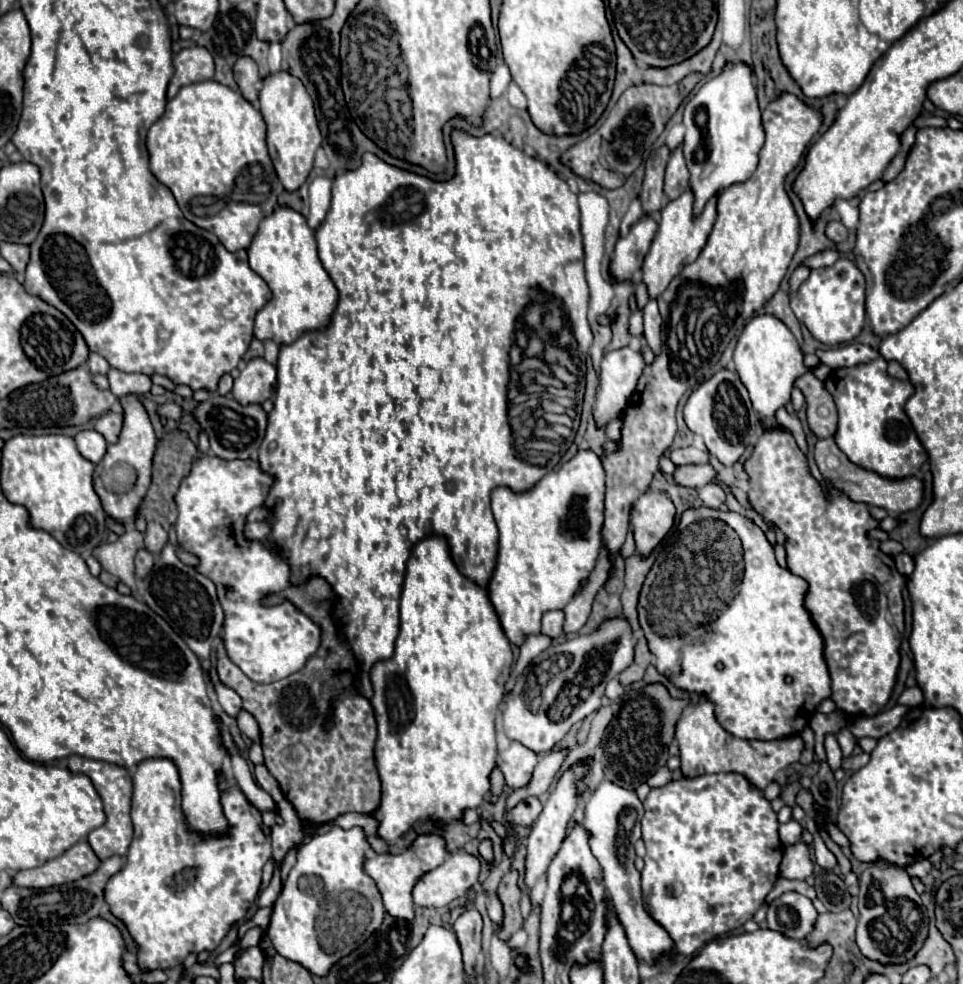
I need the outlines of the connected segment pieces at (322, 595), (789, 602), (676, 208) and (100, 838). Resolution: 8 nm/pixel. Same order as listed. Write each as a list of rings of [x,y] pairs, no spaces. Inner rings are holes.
[[[313,578],[305,586],[291,586],[263,598],[263,606],[279,606],[283,602],[291,602],[321,630],[321,646],[307,660],[303,670],[271,684],[251,682],[239,666],[227,658],[223,640],[219,640],[219,678],[243,698],[243,708],[259,722],[265,766],[303,820],[323,824],[345,812],[371,814],[379,806],[381,798],[381,782],[373,758],[377,736],[375,714],[371,702],[351,688],[351,682],[359,674],[359,666],[343,638],[337,636],[339,628],[331,618],[331,586],[321,578]],[[331,702],[335,702],[335,724],[329,732],[323,732],[323,722]]]
[[[701,508],[701,510],[687,510],[682,514],[678,530],[685,530],[691,522],[697,522],[699,518],[719,518],[737,532],[745,552],[745,576],[741,580],[739,594],[735,596],[735,600],[727,606],[727,610],[719,614],[715,622],[709,624],[703,638],[699,638],[693,644],[683,644],[683,640],[679,638],[659,638],[647,620],[648,595],[662,559],[658,558],[654,562],[644,581],[637,610],[649,650],[655,656],[655,668],[659,670],[659,674],[667,676],[677,688],[705,694],[707,700],[715,706],[717,722],[733,738],[781,740],[795,736],[809,726],[809,720],[813,718],[817,706],[831,696],[831,676],[827,674],[827,662],[823,658],[823,636],[819,634],[815,622],[811,622],[811,614],[807,614],[807,606],[803,606],[803,598],[807,596],[807,582],[803,582],[803,578],[791,574],[787,568],[781,568],[777,564],[773,544],[767,540],[763,530],[753,520],[731,510],[723,512],[723,510]]]
[[[687,190],[685,194],[681,194],[677,200],[669,202],[659,212],[657,234],[655,234],[651,250],[643,262],[643,284],[647,286],[647,294],[651,300],[659,298],[659,294],[663,294],[663,290],[669,286],[671,278],[675,278],[675,274],[679,274],[679,270],[683,270],[683,266],[687,266],[687,262],[695,262],[695,258],[703,250],[707,236],[715,222],[715,202],[717,202],[717,198],[711,198],[707,202],[705,210],[701,212],[701,216],[693,218],[693,194]]]
[[[69,756],[69,770],[71,772],[79,772],[79,774],[87,774],[95,786],[95,790],[99,792],[101,800],[103,800],[103,808],[105,808],[105,824],[95,828],[93,832],[89,832],[87,842],[91,844],[93,852],[97,854],[99,860],[107,860],[111,856],[123,856],[131,844],[133,838],[133,826],[131,826],[131,818],[129,818],[129,810],[131,810],[131,776],[125,768],[109,764],[109,762],[99,762],[99,760],[89,760],[83,756]]]

